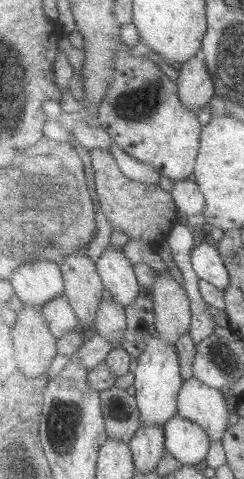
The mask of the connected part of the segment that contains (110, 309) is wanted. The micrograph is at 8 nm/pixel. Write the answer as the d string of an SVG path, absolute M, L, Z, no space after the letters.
M116 298L104 299L96 327L100 334L112 339L114 349L124 347L124 337L129 328L127 308Z

